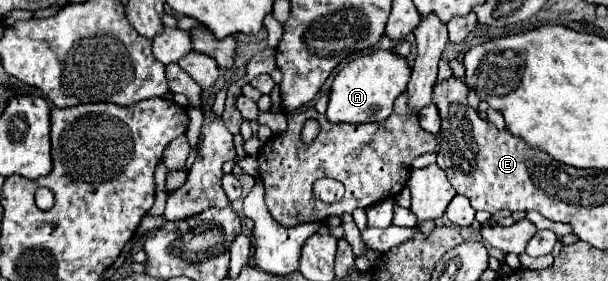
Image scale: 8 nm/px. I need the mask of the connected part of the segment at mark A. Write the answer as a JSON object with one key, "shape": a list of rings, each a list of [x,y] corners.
{"shape":[[[375,50],[367,56],[361,56],[349,62],[333,80],[329,92],[327,120],[331,124],[363,124],[363,122],[383,122],[393,112],[393,100],[405,92],[405,84],[409,82],[411,68],[405,58],[389,50]]]}

